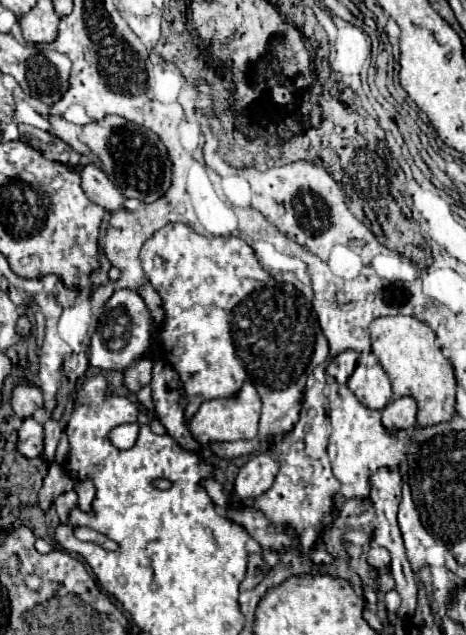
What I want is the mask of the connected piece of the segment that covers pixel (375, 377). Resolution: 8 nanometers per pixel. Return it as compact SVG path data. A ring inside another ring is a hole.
M358 365L348 379L348 389L358 397L362 405L370 409L384 409L392 401L390 381L380 365Z

